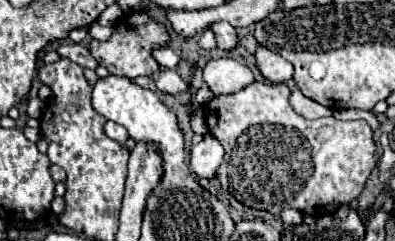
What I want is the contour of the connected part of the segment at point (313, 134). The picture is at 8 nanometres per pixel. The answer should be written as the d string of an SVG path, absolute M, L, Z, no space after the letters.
M262 80L252 82L236 94L212 98L206 110L206 124L210 134L216 136L224 150L224 162L218 168L218 180L238 202L248 208L266 210L278 216L284 208L294 208L310 216L326 216L336 212L344 202L352 202L364 190L364 184L378 162L378 152L372 140L372 130L366 120L336 120L334 116L306 120L296 114L288 102L290 90L286 84L268 84Z

